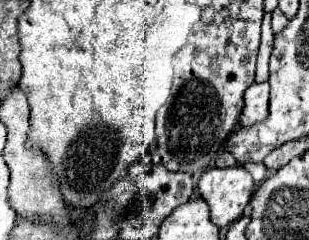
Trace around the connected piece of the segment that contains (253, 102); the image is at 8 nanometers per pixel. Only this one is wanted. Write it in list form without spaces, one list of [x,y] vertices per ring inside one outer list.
[[[253,82],[245,92],[245,108],[241,114],[241,126],[251,126],[265,120],[269,114],[269,84]]]

